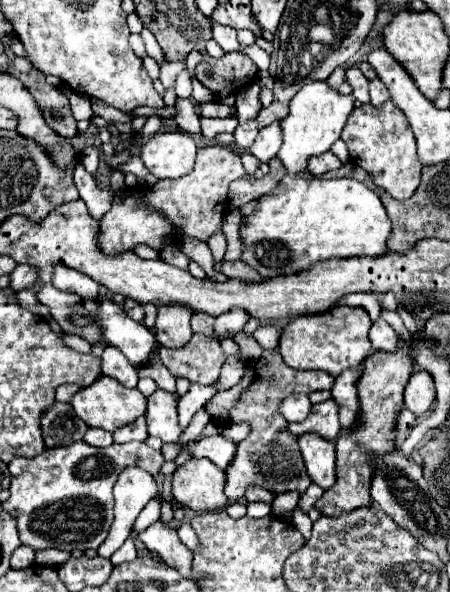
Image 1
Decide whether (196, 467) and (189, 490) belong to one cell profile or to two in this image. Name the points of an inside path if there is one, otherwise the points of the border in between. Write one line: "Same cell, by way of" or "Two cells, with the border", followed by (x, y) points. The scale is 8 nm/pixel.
Same cell, by way of (194, 479)

